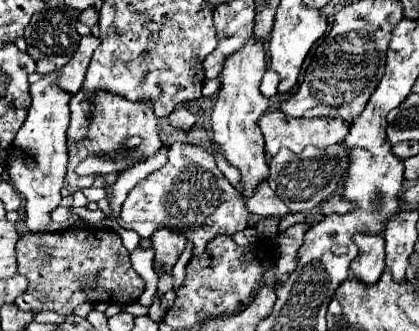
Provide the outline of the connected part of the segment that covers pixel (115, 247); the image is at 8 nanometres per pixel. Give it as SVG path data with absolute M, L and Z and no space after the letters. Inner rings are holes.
M72 225L46 237L34 237L34 233L24 233L18 239L16 255L18 273L28 279L28 291L16 301L22 311L54 311L58 315L70 315L82 303L104 301L128 305L130 301L136 301L144 291L144 281L134 271L130 255L122 245L120 235L114 231ZM42 245L46 245L46 249L54 253L54 257L42 257Z

